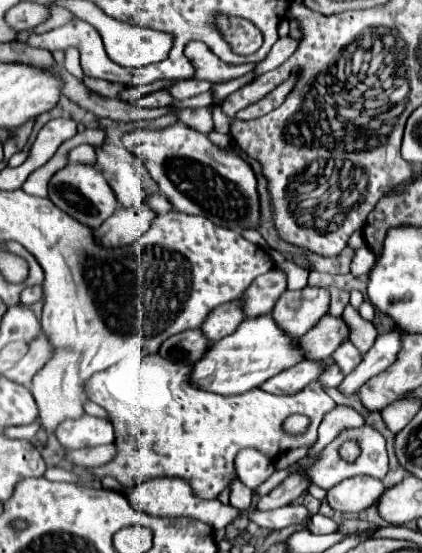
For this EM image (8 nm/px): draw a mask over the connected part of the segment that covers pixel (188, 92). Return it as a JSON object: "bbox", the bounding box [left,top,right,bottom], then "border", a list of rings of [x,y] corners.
{"bbox":[168,79,212,99],"border":[[[186,79],[180,81],[176,85],[172,85],[168,91],[174,95],[174,99],[186,99],[186,97],[194,97],[200,95],[200,91],[208,91],[212,85],[208,81],[194,81],[194,79]]]}

